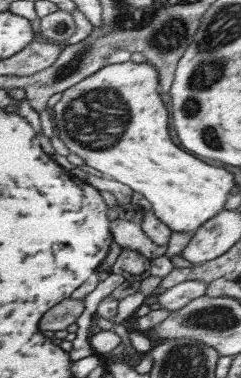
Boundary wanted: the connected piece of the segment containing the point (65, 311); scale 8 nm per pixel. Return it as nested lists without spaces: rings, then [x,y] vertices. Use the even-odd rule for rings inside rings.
[[[66,298],[64,301],[51,307],[39,321],[39,329],[42,334],[49,334],[66,329],[76,320],[84,311],[84,302],[82,300]]]

